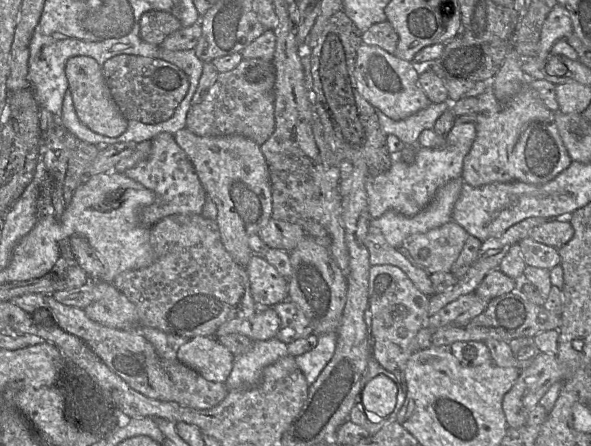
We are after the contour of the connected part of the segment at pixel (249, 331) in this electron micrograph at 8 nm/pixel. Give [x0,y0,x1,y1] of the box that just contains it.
[214,307,280,341]

